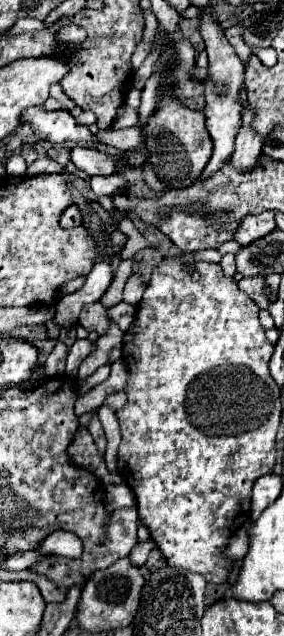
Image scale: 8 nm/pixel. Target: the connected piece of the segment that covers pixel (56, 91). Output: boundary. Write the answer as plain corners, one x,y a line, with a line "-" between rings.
59,83
51,86
49,94
50,97
55,98
58,102
65,106
67,110
71,110
76,106
75,103
64,93

